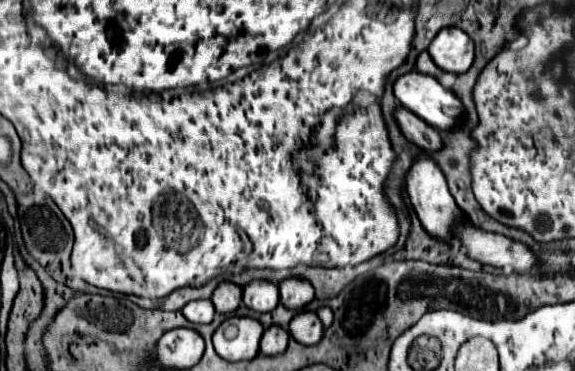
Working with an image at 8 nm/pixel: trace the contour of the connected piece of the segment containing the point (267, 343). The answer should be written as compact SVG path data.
M272 325L264 331L262 335L262 341L260 341L260 351L264 355L276 355L276 353L282 353L284 347L288 347L288 339L290 339L290 333L286 327L280 327L280 325Z

